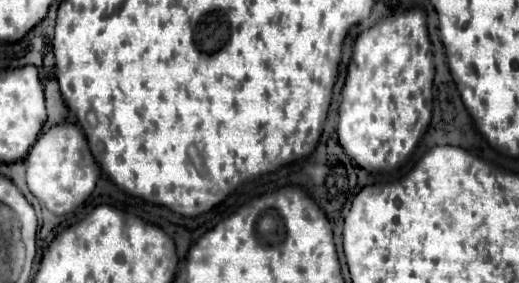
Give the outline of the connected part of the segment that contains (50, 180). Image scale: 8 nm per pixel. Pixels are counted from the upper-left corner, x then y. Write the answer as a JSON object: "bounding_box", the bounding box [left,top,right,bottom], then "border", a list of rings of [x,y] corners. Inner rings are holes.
{"bounding_box":[25,122,99,214],"border":[[[75,122],[53,124],[49,130],[41,132],[37,142],[31,146],[25,158],[27,186],[31,194],[53,214],[73,212],[83,204],[95,188],[99,176],[99,164],[95,162],[85,134]]]}

